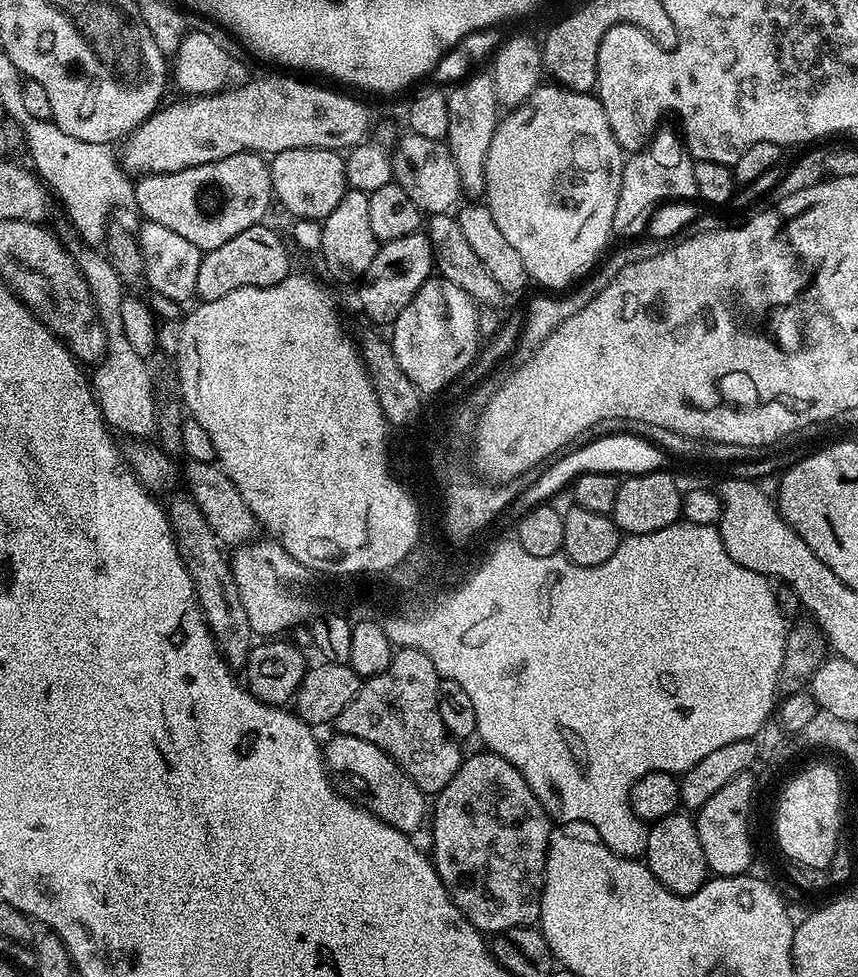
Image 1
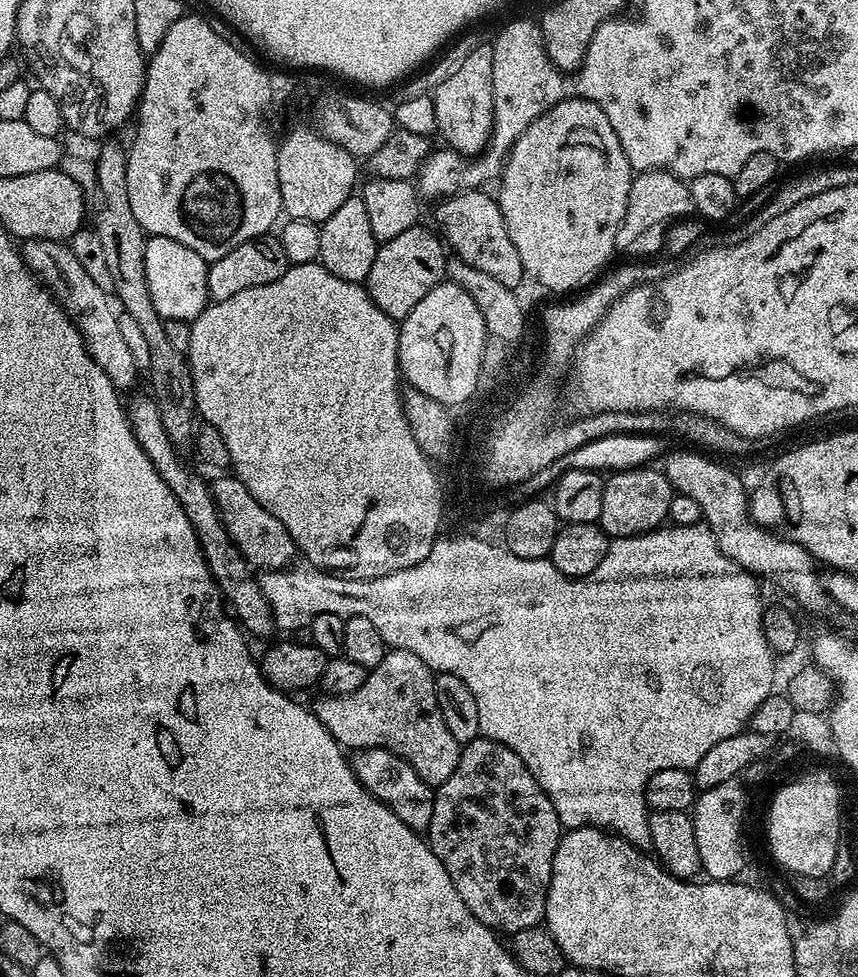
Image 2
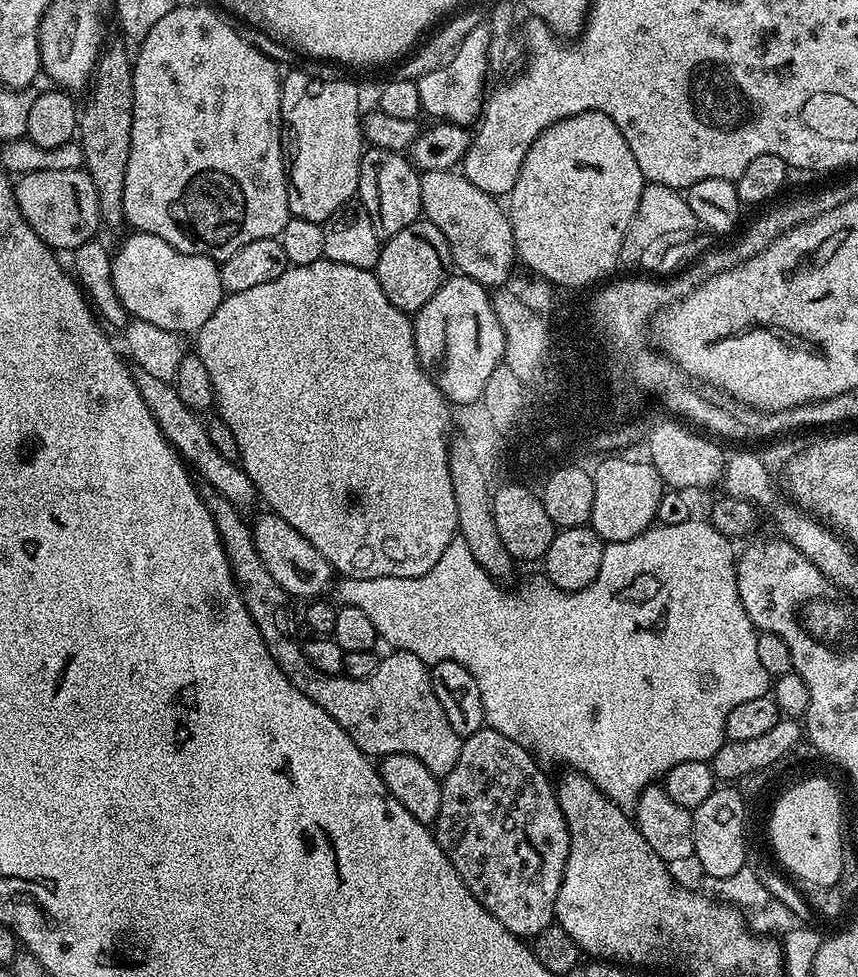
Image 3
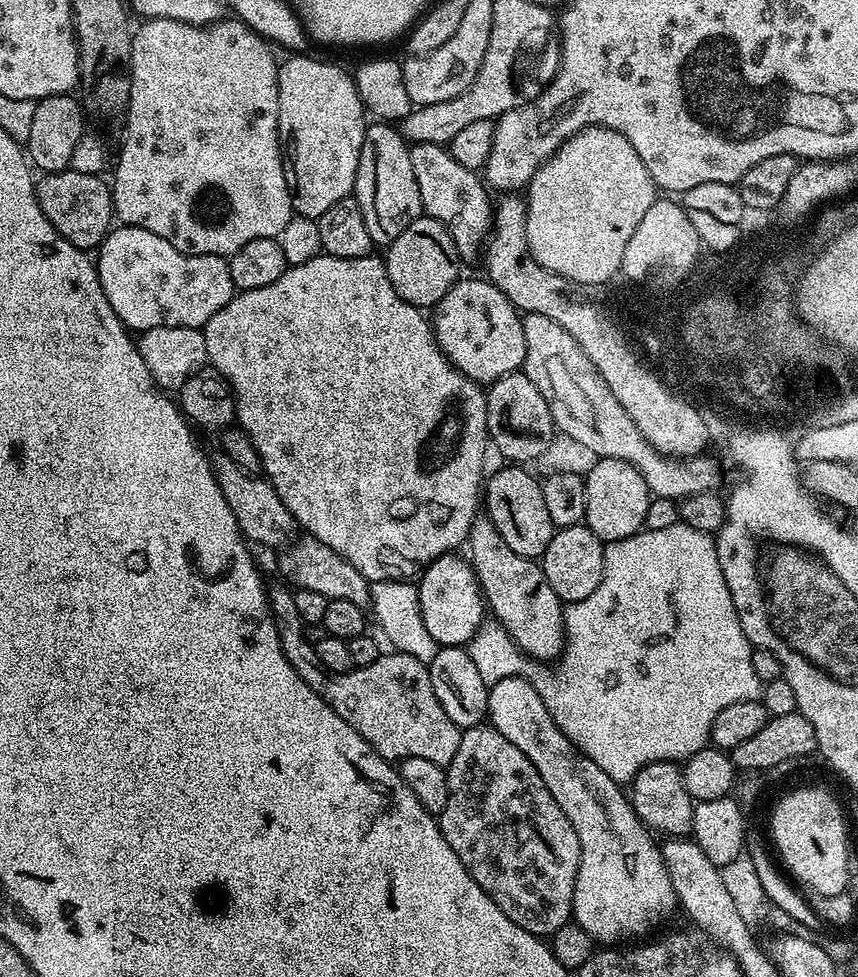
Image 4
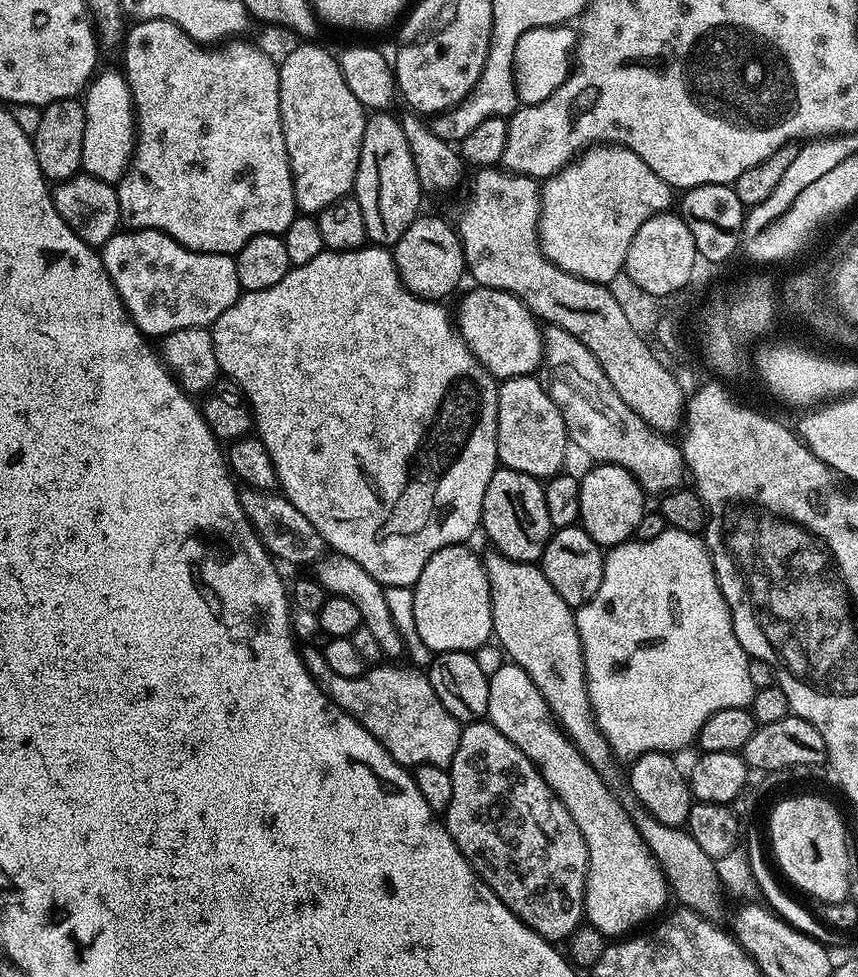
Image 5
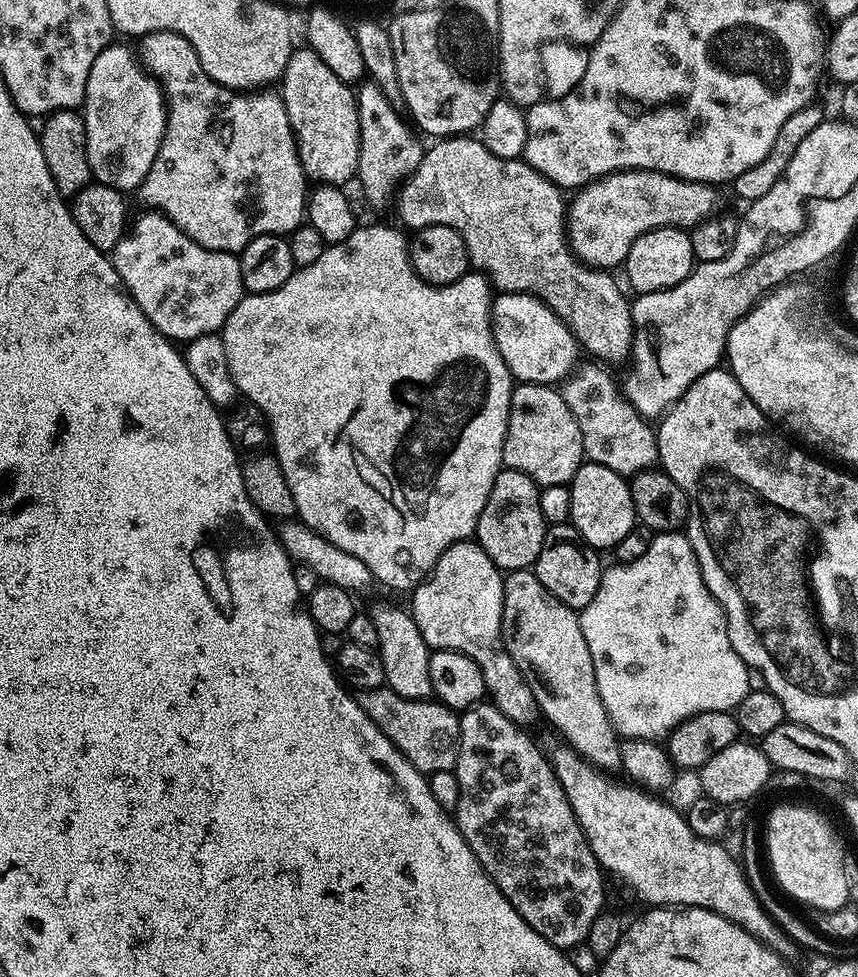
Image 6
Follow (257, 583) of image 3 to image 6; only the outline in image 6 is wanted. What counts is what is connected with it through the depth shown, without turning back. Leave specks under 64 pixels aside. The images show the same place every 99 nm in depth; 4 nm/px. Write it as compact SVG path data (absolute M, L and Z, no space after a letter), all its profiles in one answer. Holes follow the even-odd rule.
M387 686L361 691L358 699L370 722L374 722L390 742L394 742L397 750L419 772L431 774L455 769L460 745L460 716L453 709L435 698L402 698L402 694Z

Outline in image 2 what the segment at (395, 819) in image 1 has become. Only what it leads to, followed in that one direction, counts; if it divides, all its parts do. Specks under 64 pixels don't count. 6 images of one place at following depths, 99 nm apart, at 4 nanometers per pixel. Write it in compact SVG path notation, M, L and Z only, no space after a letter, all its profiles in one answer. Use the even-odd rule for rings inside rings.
M362 748L351 757L352 772L362 782L362 786L374 798L378 798L410 826L410 830L424 834L430 826L430 818L434 814L434 798L436 793L433 785L428 784L398 754L385 748Z

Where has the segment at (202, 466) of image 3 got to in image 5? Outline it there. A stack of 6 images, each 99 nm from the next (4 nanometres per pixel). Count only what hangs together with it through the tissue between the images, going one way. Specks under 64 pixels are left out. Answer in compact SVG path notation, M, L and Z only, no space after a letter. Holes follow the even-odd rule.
M244 488L240 492L240 505L246 518L254 526L256 537L277 561L312 566L317 560L325 558L326 545L322 534L318 534L318 530L314 530L314 526L306 522L306 514L302 514L302 510L292 505L283 494L255 492L252 488Z

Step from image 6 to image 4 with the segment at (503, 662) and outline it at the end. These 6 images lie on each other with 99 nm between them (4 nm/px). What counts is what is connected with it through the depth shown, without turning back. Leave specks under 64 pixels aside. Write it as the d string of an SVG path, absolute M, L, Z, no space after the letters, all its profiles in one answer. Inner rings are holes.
M445 554L439 556L437 560L432 561L432 563L424 569L418 580L420 617L426 626L426 634L430 634L430 638L434 638L437 645L440 646L467 645L486 616L486 605L480 591L480 584L476 581L476 575L472 573L472 566L463 555L456 555L460 554ZM523 675L507 676L489 687L487 719L491 727L506 738L506 742L514 742L514 746L518 746L518 750L530 758L542 782L546 782L546 790L550 790L554 802L562 806L562 814L570 818L570 826L574 826L574 834L578 834L580 861L574 882L571 919L586 930L586 934L590 934L593 942L600 943L601 940L601 945L616 946L631 941L628 940L631 936L650 931L663 916L670 915L678 908L674 886L660 853L660 844L652 841L653 833L637 818L625 789L623 792L620 789L623 787L612 780L602 766L594 763L568 739L567 734L552 721L550 710L540 696L540 688L524 679Z

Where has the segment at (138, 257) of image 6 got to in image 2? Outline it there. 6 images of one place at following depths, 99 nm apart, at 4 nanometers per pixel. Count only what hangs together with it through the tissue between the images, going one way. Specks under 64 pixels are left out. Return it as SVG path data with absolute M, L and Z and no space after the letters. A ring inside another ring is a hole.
M148 236L144 242L146 258L146 286L150 286L150 302L158 310L161 320L180 319L191 322L208 307L208 266L190 246L174 242L170 238Z

